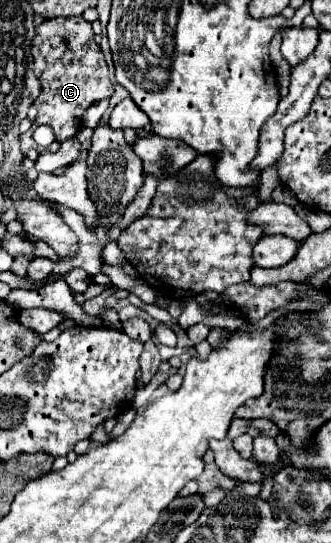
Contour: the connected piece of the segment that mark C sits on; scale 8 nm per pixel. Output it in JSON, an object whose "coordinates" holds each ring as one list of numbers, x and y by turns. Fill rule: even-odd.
{"coordinates":[[53,18,45,20,37,26,37,34,33,38,33,64,37,78,43,84,43,90,39,98,35,100,37,106,37,118,33,122,33,128,25,134,21,134,21,152,25,154,29,148,35,148,39,152,57,152,63,140,73,138,81,130,81,118,85,110,103,98,111,98,113,84,109,80,109,70,103,58,103,52,95,44,91,23,83,18],[49,124,55,134,57,142,53,142,47,148,41,148,33,140,33,132,37,126]]}

